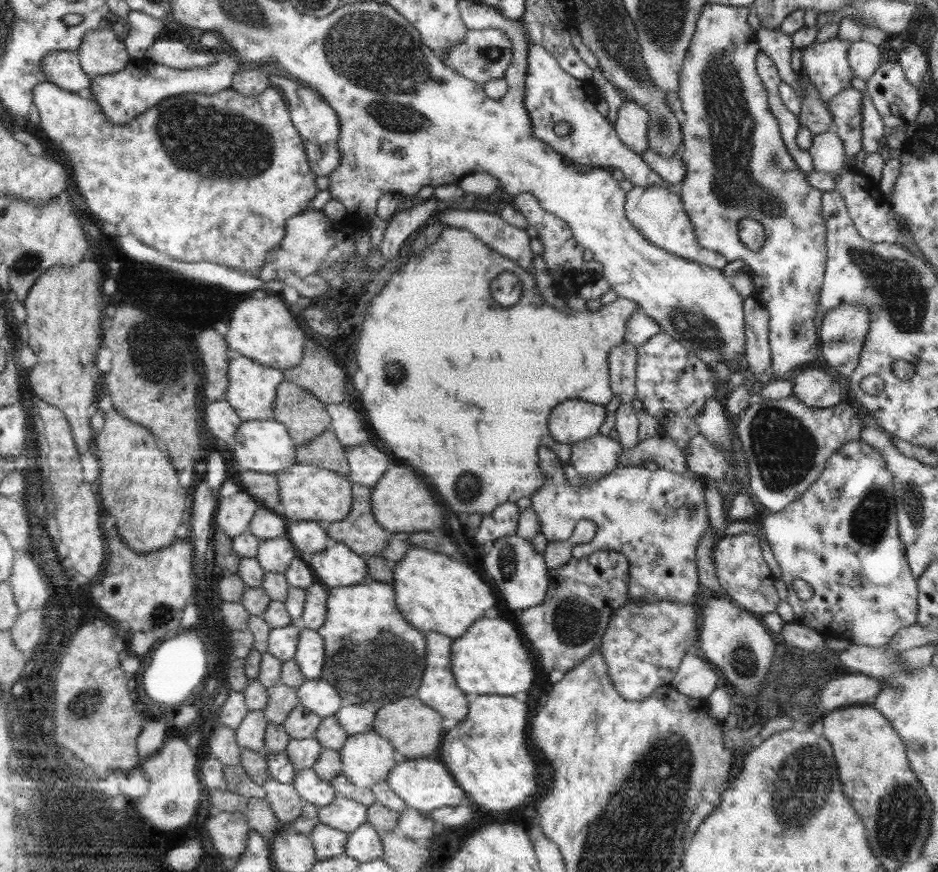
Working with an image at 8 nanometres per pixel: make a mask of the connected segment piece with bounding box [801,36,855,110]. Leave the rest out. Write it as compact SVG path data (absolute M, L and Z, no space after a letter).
M834 36L826 42L816 40L802 48L802 68L828 110L832 98L836 98L840 90L851 87L850 79L855 76L847 57L851 44L852 42L840 41Z

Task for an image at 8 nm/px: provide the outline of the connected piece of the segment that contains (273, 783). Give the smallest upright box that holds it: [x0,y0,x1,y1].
[262,778,305,827]

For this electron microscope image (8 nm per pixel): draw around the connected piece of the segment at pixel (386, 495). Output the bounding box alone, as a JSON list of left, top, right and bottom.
[371,465,444,534]

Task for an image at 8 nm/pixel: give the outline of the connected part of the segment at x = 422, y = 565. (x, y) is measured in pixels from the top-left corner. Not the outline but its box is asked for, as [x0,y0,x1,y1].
[392,546,496,638]

